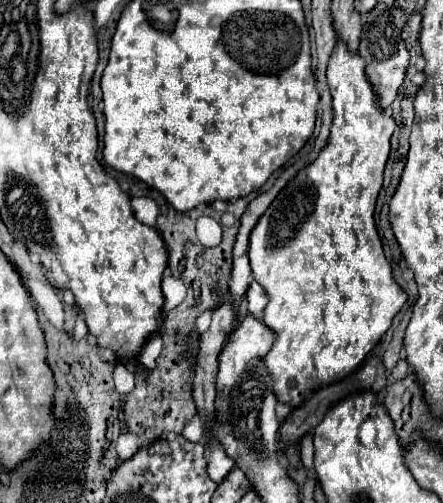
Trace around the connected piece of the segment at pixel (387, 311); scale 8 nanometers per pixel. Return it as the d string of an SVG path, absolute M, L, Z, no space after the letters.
M337 35L327 65L327 83L333 97L333 121L327 145L281 189L249 237L253 275L269 293L263 321L277 335L275 345L265 357L265 365L275 379L273 391L277 399L291 407L303 401L309 387L327 385L359 367L407 301L407 295L391 277L391 265L383 255L373 221L395 119L379 105L377 91L365 75L365 59L359 53L351 53Z

